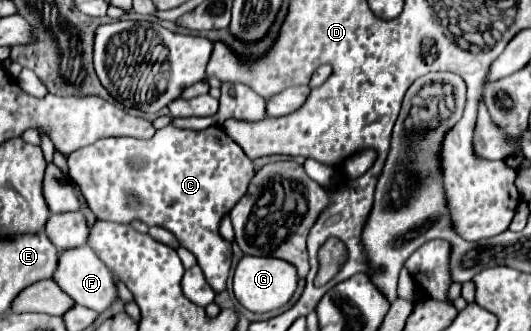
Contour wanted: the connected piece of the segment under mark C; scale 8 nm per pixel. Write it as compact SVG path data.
M173 124L155 132L151 140L137 138L101 138L91 146L79 148L67 156L69 174L81 188L89 208L97 220L131 224L133 220L145 222L147 226L161 226L173 232L183 248L195 254L209 286L215 292L225 290L225 282L231 268L231 242L219 236L219 222L229 210L245 196L251 178L255 176L253 162L243 156L239 144L231 144L227 134L219 126L205 130L183 130Z

